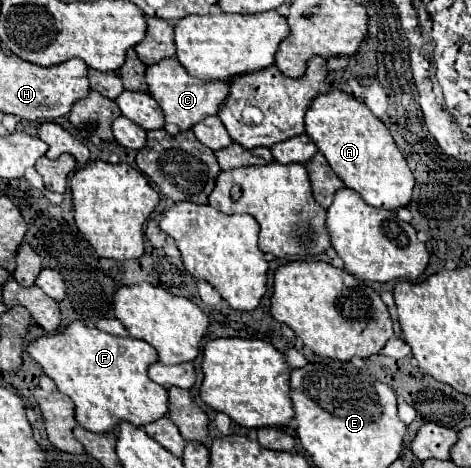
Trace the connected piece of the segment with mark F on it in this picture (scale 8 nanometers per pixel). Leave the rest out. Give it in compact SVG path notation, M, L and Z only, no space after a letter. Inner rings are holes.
M72 322L56 334L34 340L28 346L28 354L56 382L58 390L72 398L78 424L90 432L112 432L120 422L142 428L168 414L168 390L148 378L148 366L158 362L158 354L144 340L120 338L88 328L82 322Z

